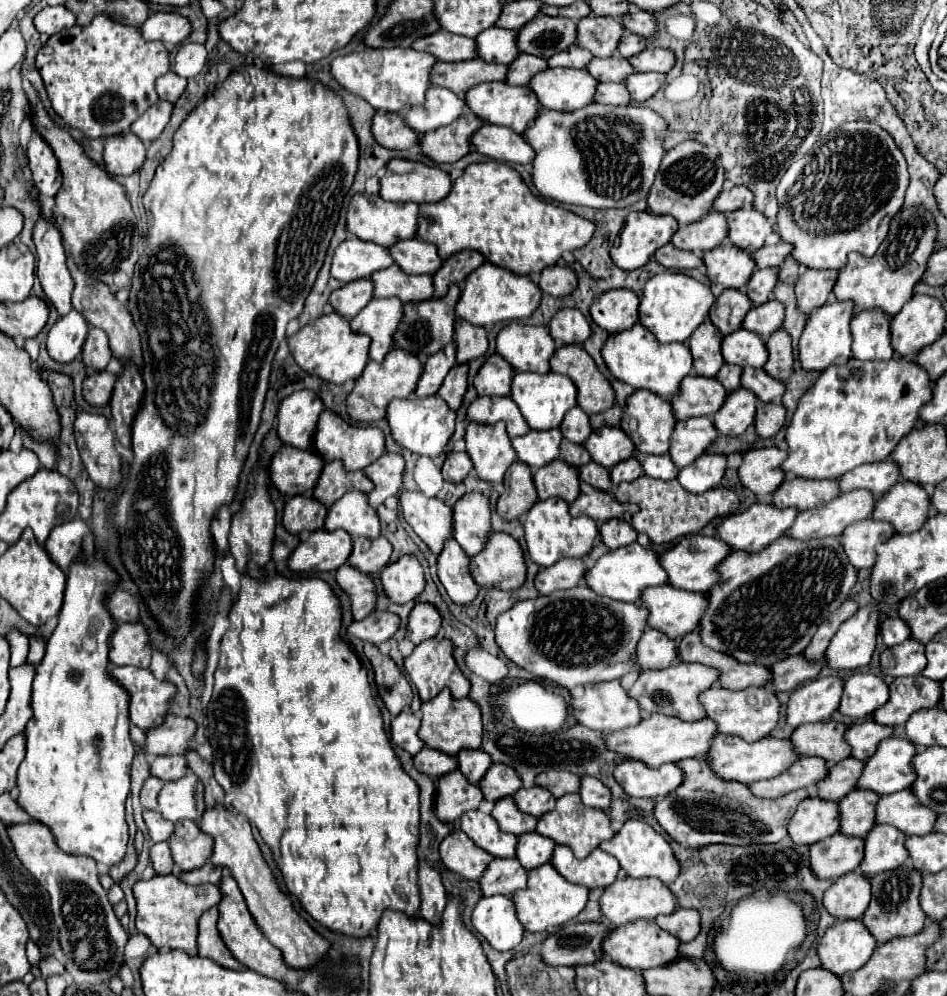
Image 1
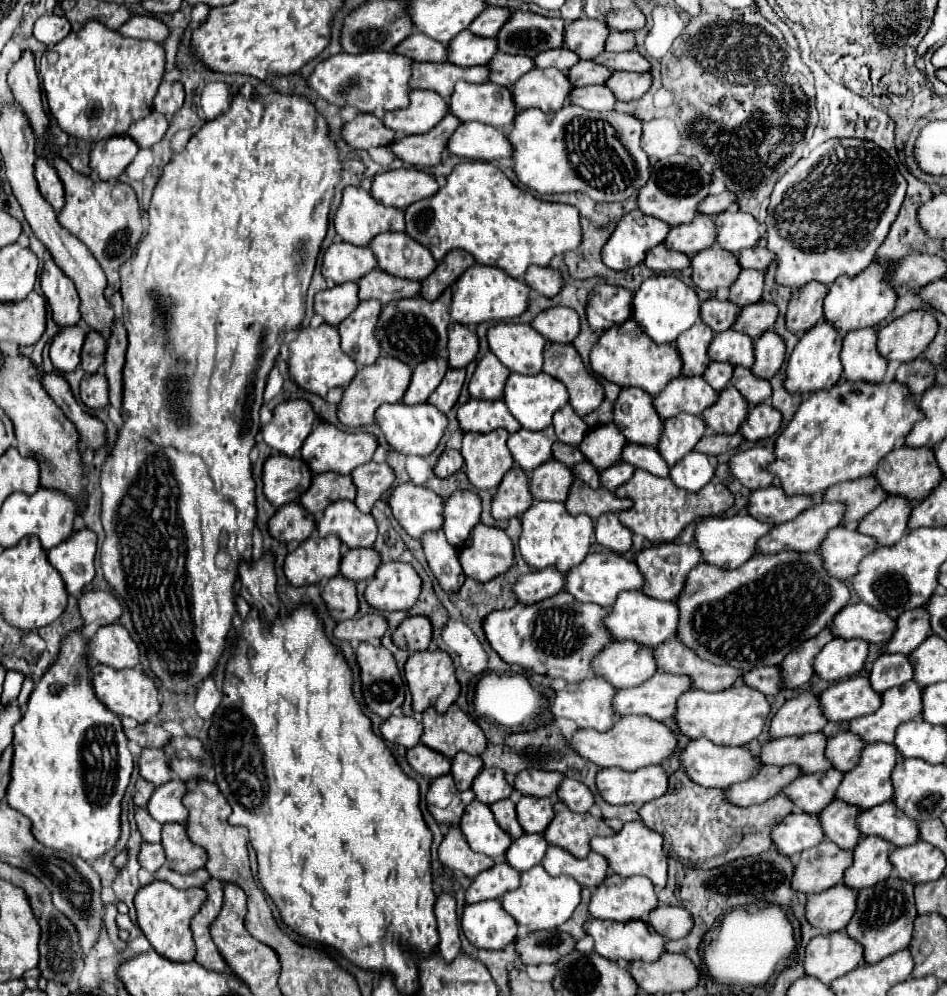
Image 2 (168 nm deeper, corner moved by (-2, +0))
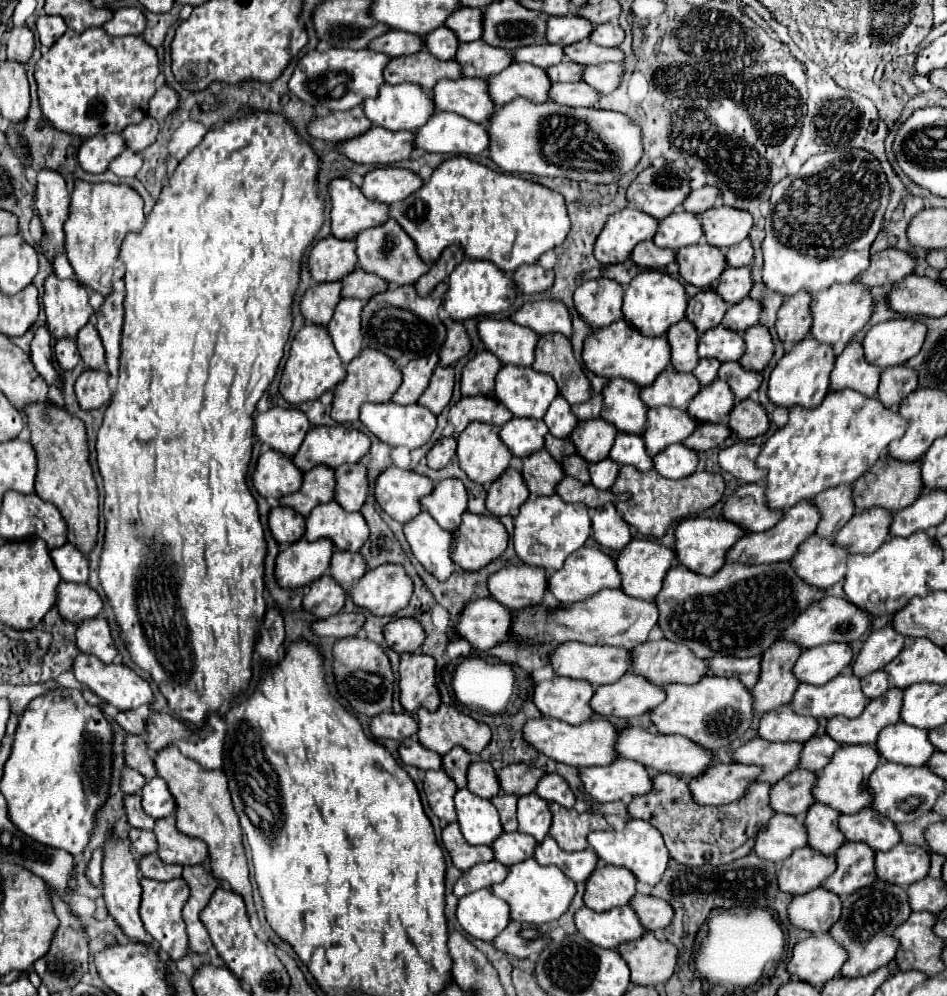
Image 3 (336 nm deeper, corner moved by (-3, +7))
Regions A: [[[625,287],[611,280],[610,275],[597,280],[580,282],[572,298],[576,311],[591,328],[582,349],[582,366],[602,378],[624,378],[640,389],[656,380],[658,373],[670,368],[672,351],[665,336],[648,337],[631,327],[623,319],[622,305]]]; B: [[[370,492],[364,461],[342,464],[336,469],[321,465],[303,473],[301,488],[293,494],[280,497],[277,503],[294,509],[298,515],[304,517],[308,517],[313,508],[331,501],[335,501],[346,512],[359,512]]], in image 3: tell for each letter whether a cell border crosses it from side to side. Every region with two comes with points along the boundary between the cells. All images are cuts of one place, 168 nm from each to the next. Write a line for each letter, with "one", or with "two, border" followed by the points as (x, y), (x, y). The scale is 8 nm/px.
A: two, border (622, 319), (614, 320), (591, 331)
B: two, border (334, 469), (334, 485), (333, 500)

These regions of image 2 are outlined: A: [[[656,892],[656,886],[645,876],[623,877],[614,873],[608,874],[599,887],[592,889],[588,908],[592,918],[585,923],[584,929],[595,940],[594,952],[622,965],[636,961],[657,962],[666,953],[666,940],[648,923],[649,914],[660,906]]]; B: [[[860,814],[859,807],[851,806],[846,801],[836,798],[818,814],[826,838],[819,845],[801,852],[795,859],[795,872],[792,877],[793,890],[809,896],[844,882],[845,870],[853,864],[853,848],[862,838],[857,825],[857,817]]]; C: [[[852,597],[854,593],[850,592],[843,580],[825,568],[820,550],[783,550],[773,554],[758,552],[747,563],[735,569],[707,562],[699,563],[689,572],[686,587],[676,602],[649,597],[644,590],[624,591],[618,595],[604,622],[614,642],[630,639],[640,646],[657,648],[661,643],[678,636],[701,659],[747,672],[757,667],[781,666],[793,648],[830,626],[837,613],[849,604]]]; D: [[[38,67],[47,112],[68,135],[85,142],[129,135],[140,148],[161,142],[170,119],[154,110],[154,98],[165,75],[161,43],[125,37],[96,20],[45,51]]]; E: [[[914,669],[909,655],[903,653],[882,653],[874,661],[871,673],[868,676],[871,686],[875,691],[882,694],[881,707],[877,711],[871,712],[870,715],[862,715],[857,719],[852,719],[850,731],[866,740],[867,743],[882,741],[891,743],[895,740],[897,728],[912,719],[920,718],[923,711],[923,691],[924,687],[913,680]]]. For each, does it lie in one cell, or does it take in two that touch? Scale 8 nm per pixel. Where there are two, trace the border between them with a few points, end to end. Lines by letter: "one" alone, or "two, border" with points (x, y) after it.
A: two, border (592, 918), (618, 921), (642, 919), (647, 922)
B: two, border (826, 838), (839, 846), (851, 852)
C: two, border (676, 601), (679, 612), (677, 635)
D: two, border (153, 109), (146, 116), (135, 121), (126, 130), (126, 134)
E: two, border (912, 680), (898, 686), (889, 687), (881, 693)

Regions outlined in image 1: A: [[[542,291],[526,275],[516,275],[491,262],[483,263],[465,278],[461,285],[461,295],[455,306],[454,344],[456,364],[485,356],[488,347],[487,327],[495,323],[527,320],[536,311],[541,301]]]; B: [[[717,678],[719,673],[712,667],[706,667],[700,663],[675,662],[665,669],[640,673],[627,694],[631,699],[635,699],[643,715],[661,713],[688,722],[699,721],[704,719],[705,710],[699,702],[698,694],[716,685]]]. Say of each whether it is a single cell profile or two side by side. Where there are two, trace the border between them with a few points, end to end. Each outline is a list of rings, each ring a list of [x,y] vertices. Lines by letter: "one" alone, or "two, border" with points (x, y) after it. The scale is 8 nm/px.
A: two, border (456, 316), (473, 325), (486, 328)
B: one

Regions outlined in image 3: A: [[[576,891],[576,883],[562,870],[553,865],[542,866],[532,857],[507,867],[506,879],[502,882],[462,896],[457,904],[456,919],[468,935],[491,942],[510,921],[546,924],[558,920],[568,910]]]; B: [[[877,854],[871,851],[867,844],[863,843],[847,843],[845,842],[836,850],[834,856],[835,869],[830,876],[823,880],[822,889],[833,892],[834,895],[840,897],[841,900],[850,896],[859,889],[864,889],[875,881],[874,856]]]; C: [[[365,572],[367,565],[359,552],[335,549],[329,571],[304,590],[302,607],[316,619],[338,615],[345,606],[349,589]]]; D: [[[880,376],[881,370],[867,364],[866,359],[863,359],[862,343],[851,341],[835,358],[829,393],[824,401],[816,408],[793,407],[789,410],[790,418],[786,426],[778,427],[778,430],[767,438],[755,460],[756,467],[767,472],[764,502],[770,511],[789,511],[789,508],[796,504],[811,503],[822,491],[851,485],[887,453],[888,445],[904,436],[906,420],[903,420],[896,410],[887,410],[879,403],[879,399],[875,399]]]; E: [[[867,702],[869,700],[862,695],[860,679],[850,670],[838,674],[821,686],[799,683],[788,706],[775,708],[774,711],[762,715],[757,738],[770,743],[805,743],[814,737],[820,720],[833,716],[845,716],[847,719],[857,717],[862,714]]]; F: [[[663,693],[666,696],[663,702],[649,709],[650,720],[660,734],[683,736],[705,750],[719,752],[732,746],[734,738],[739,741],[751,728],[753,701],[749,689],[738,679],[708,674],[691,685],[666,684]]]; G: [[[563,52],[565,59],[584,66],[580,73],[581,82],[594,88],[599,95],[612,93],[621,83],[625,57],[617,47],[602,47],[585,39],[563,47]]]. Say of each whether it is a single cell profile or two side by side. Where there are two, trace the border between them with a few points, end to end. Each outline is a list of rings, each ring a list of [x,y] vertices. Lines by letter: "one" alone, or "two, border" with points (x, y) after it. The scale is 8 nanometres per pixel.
A: two, border (488, 889), (506, 904), (510, 920)
B: one
C: two, border (328, 572), (337, 581), (347, 591)
D: two, border (829, 391), (849, 388), (863, 396), (874, 397)
E: two, border (788, 705), (796, 714), (809, 715), (819, 720)
F: one
G: two, border (621, 63), (603, 62), (586, 64), (584, 66)

